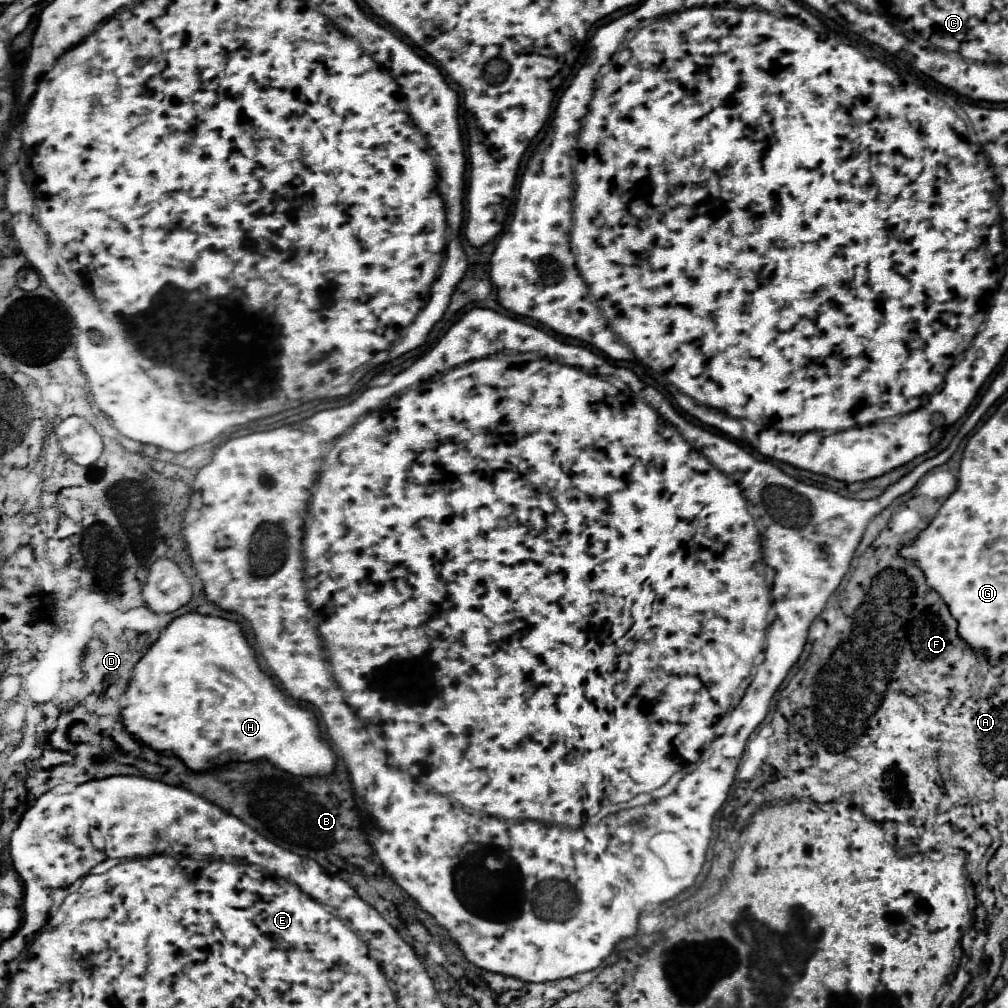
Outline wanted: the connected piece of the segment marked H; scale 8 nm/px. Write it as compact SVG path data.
M188 612L174 618L158 640L136 662L132 678L124 692L126 706L120 710L124 730L140 744L156 750L162 756L176 756L188 770L200 772L212 756L234 750L238 760L254 762L266 760L292 776L332 776L336 768L336 754L328 742L322 740L316 714L292 702L272 678L260 670L256 652L248 644L242 626L220 616L206 616Z

